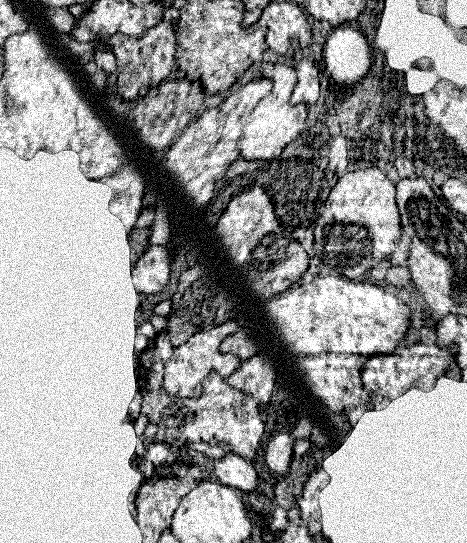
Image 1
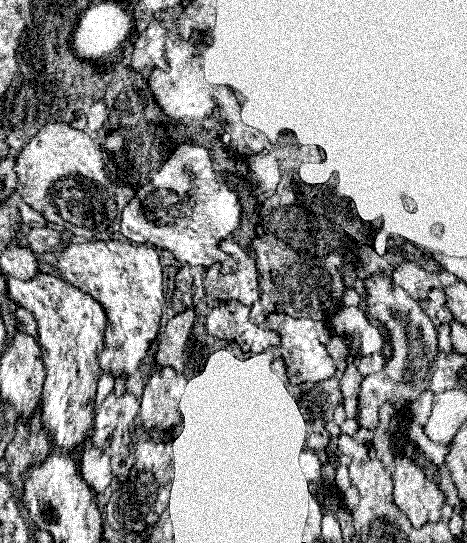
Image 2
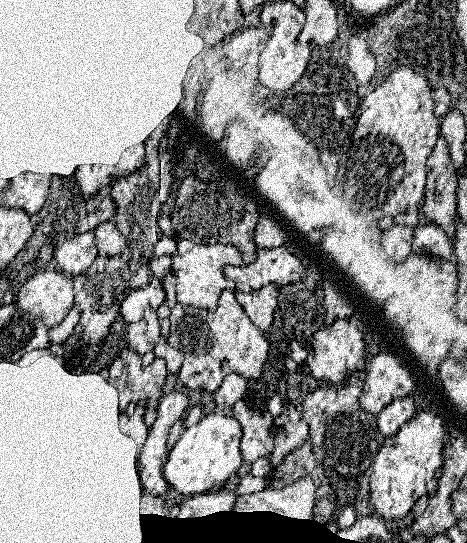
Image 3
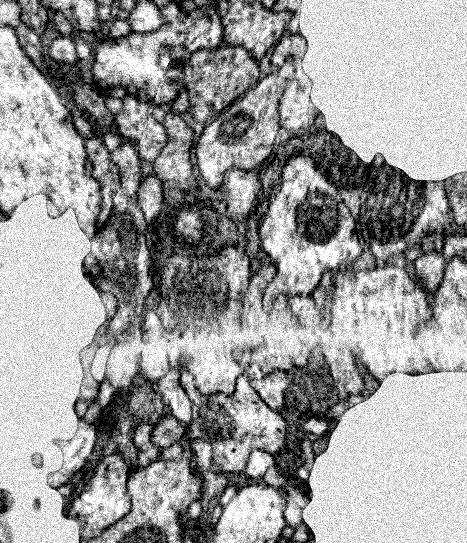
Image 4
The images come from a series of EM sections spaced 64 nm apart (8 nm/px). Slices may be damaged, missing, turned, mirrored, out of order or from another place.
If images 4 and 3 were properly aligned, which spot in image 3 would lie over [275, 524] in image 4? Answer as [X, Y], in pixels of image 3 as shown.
[232, 459]

